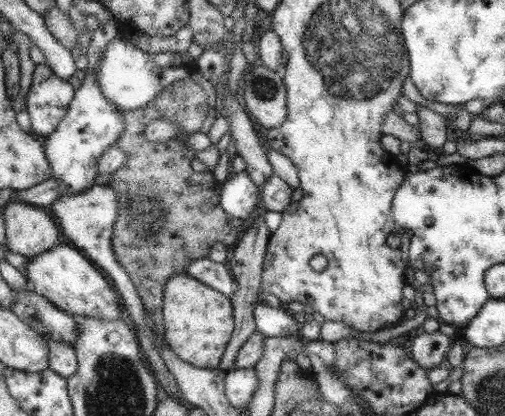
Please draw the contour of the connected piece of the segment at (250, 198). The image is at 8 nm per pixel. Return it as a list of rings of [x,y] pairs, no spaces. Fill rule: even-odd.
[[[244,170],[227,179],[222,185],[220,196],[220,203],[225,214],[241,221],[249,218],[253,208],[256,208],[257,188],[255,185],[256,183]]]

